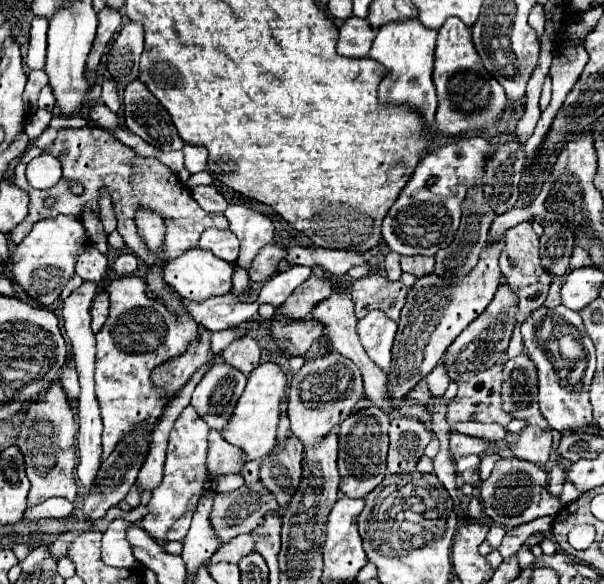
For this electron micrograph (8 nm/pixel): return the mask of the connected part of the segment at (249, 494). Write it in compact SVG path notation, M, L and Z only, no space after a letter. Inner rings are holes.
M261 483L243 485L231 493L215 495L209 521L217 539L227 543L241 533L253 531L267 511L281 511L267 487Z

